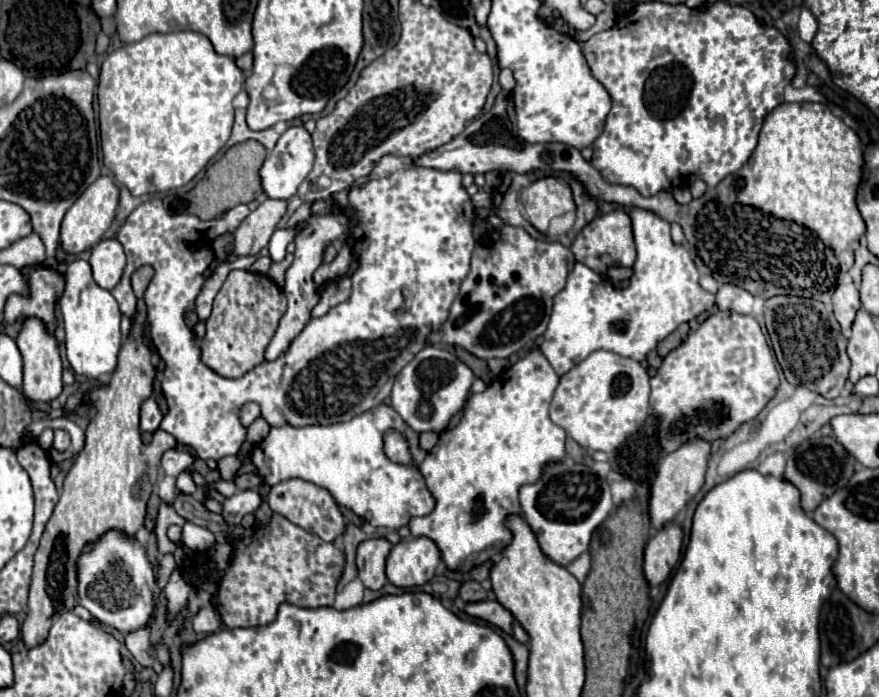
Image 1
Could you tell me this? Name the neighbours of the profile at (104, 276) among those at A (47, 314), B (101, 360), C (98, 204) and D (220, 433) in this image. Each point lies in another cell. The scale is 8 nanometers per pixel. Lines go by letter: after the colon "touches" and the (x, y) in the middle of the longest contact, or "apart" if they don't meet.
A: apart
B: touches (94, 277)
C: touches (95, 244)
D: touches (125, 262)

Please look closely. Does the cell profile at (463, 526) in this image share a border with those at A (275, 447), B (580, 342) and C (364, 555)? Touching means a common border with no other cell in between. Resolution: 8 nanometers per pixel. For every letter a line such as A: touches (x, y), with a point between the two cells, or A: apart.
A: touches (428, 490)
B: touches (549, 363)
C: apart

